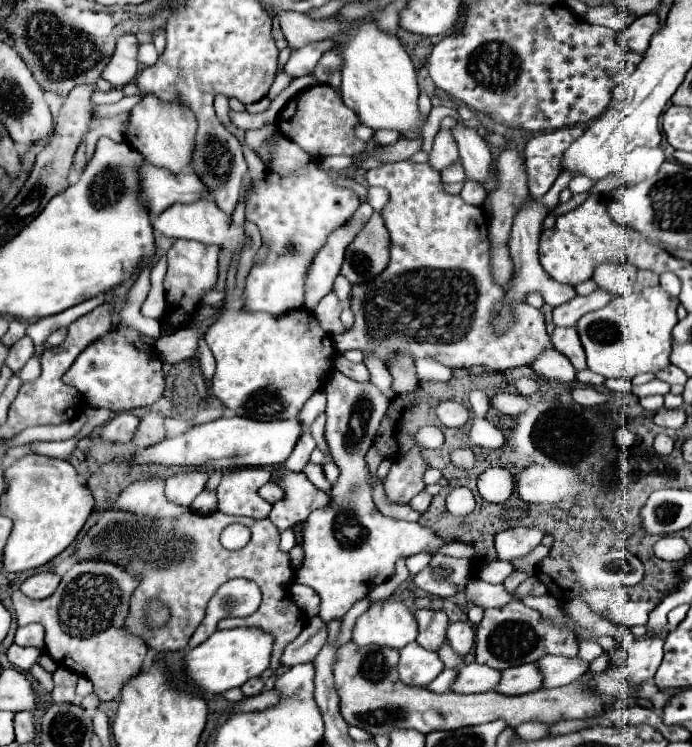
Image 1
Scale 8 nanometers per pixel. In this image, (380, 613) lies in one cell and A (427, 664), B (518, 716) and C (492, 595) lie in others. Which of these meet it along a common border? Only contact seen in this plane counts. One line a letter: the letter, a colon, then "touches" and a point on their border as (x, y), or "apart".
A: touches (406, 644)
B: touches (374, 643)
C: apart

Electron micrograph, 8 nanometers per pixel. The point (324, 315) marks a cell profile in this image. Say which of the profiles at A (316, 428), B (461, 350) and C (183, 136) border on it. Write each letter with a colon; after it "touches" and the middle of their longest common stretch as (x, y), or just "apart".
A: apart
B: touches (341, 333)
C: apart

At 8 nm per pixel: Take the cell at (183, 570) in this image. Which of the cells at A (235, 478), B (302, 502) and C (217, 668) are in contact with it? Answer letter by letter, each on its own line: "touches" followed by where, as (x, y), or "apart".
A: touches (241, 515)
B: touches (274, 524)
C: touches (266, 631)

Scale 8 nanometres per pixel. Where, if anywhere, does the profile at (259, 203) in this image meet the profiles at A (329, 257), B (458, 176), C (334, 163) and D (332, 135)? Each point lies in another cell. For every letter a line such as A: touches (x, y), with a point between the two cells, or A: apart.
A: touches (318, 250)
B: apart
C: touches (328, 170)
D: touches (300, 146)

